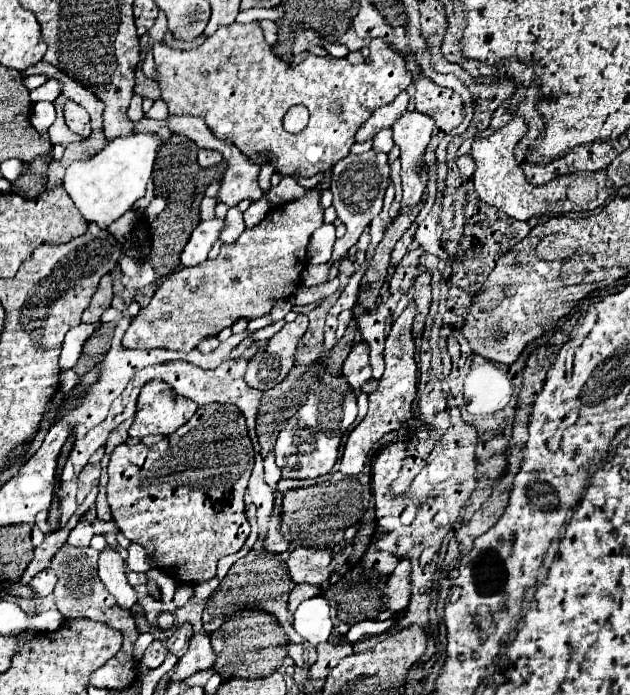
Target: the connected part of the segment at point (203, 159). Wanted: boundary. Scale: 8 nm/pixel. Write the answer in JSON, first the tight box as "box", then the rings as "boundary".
{"box":[198,150,222,168],"boundary":[[[200,150],[198,152],[198,164],[202,166],[202,168],[206,168],[206,166],[214,166],[214,164],[218,164],[222,160],[222,154],[220,152],[210,152],[210,150]]]}

